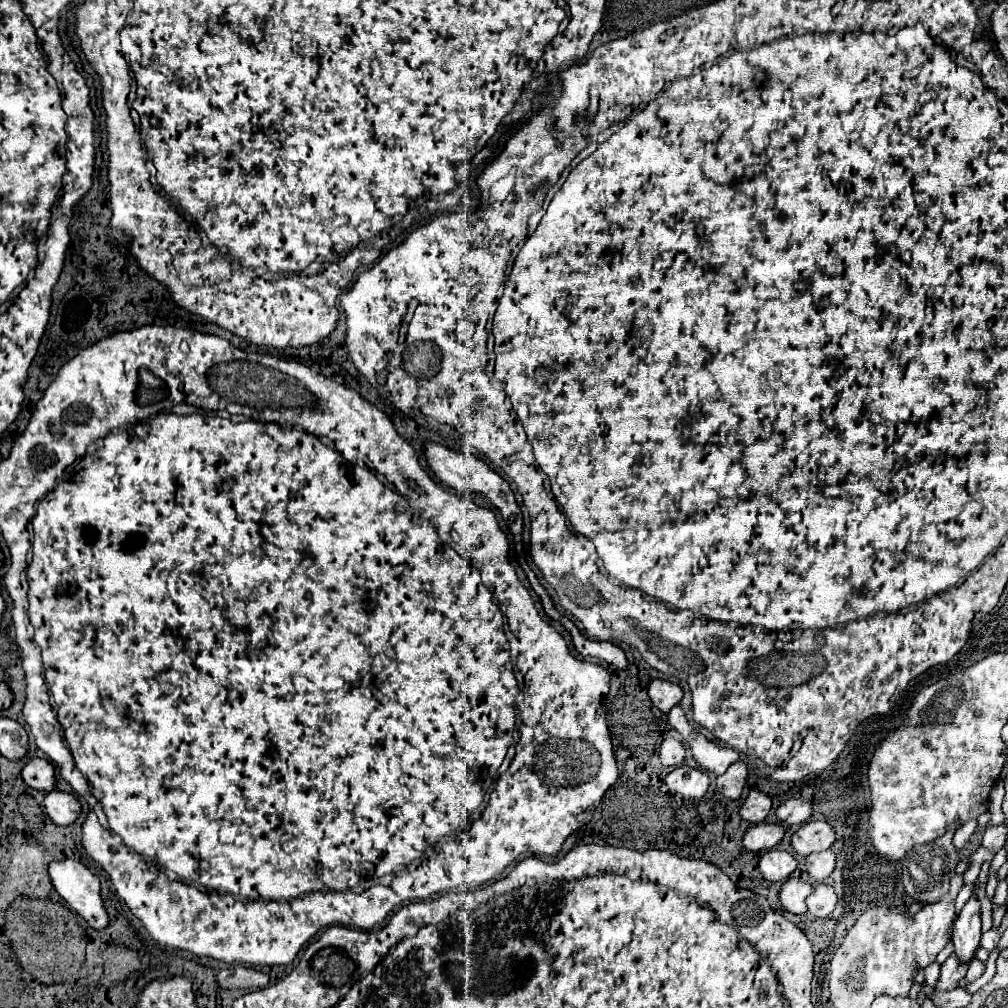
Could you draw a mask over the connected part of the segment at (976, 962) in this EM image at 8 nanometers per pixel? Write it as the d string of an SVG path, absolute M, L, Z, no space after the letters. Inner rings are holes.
M974 957L974 959L968 963L966 981L974 981L974 979L978 979L982 973L984 973L984 965L982 965L982 961L980 961L980 959L976 959L976 957Z

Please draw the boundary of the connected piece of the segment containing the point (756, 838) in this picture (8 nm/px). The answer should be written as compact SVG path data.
M758 823L750 825L744 833L744 847L748 851L768 851L774 849L780 839L784 837L784 825L782 823Z

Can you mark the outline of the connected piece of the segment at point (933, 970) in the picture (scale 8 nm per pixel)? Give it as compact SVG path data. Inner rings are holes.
M933 962L924 969L924 984L931 989L936 986L940 975L940 964Z

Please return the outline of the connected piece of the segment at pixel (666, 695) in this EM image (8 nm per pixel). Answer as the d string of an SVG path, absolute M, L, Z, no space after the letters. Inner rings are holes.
M652 679L648 683L648 697L662 713L668 713L682 699L682 689L666 679Z

